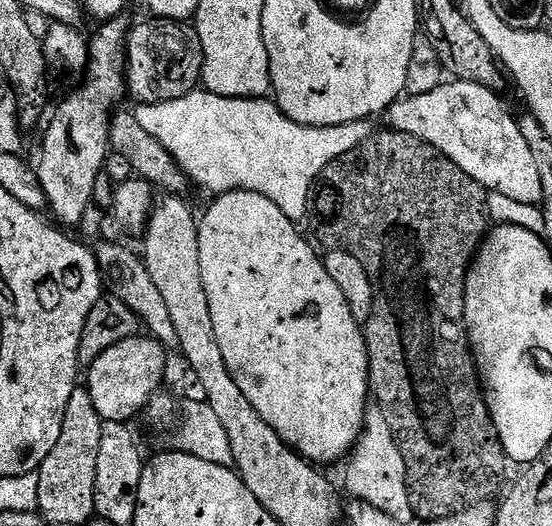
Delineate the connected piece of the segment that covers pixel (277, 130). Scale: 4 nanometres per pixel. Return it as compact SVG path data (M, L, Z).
M203 89L194 90L174 101L139 104L134 114L138 125L142 125L154 141L164 146L173 163L202 190L212 191L213 196L239 190L258 193L274 201L274 205L278 205L278 209L282 209L282 213L293 221L309 218L314 188L328 166L338 157L358 150L374 133L373 124L366 119L341 127L307 127L298 125L298 121L290 121L290 117L280 112L271 98L227 99L221 95L211 95Z

